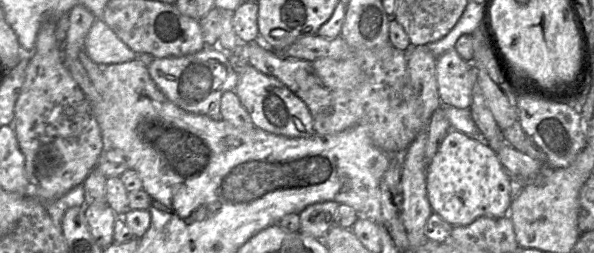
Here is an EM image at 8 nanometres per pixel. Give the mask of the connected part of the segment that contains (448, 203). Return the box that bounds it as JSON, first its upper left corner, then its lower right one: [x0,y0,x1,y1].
[426,129,510,227]

